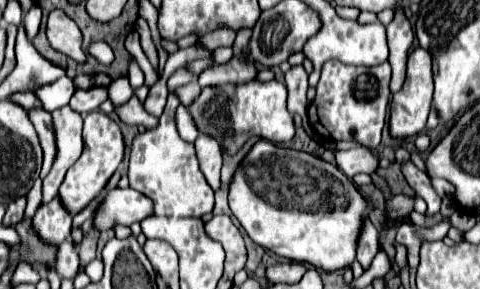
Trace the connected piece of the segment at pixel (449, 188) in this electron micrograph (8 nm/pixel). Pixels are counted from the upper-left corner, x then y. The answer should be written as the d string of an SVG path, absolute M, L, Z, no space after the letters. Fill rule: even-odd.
M431 178L431 183L437 194L442 198L449 197L450 194L453 195L455 192L454 186L447 180Z

